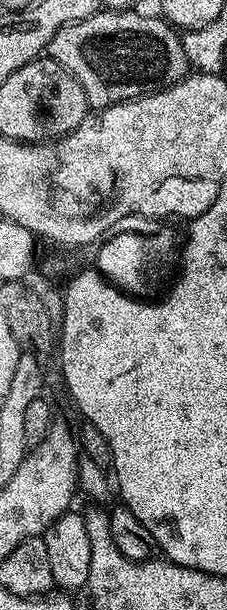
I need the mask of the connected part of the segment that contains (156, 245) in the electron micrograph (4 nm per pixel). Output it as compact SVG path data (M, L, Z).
M118 231L108 234L98 244L99 252L95 255L94 266L108 283L114 283L120 291L132 297L143 297L146 291L157 290L167 278L170 280L176 274L181 259L178 238L152 239L149 233L138 235L135 231Z

